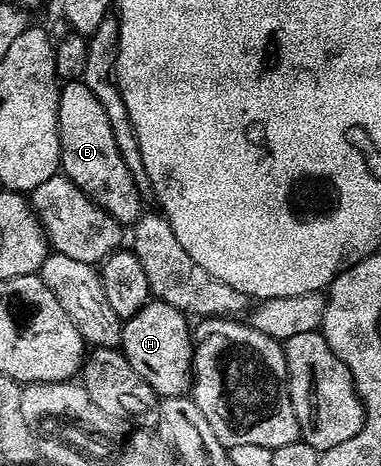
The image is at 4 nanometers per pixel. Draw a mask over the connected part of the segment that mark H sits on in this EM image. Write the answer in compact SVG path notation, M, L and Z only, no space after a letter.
M151 298L140 309L140 313L123 322L120 350L132 369L136 369L136 373L140 373L140 377L144 377L148 385L152 385L159 397L182 397L191 390L194 340L192 323L185 311Z

